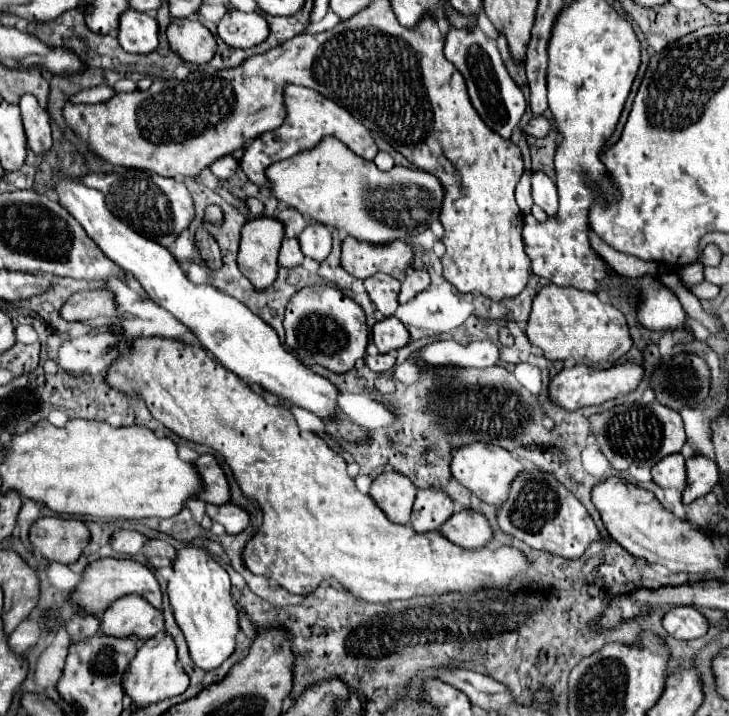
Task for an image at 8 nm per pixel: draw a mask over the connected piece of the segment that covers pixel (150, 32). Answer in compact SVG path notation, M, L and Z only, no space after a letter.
M127 9L119 19L117 39L127 53L151 53L157 49L159 25L155 17Z

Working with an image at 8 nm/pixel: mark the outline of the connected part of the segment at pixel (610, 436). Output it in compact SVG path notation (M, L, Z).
M661 403L615 405L609 411L591 415L589 427L591 427L591 435L595 437L601 453L609 459L609 463L617 471L625 471L631 465L651 469L663 457L667 457L671 453L679 453L687 441L681 415Z

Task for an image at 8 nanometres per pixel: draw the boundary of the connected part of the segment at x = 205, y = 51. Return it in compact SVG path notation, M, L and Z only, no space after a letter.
M171 19L167 27L167 41L183 61L201 65L215 55L215 37L211 31L193 19Z

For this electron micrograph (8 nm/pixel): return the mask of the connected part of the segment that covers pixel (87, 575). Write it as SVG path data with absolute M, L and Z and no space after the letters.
M99 559L85 569L83 579L75 587L71 599L75 601L77 607L87 607L87 611L103 613L115 599L129 595L129 593L137 593L137 595L145 597L153 607L161 609L163 593L161 593L161 587L159 587L153 571L147 565L133 561L133 559Z

